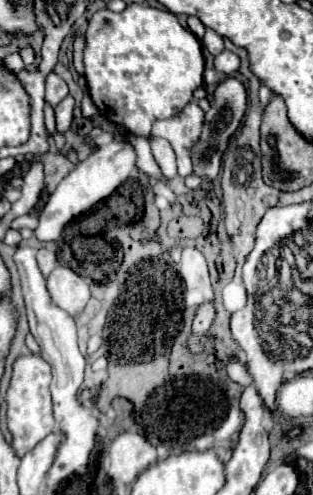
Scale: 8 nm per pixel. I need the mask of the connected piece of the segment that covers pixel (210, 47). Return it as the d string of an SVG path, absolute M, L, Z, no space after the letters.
M207 29L205 37L203 37L201 41L203 41L205 49L207 49L211 55L219 55L219 53L223 51L223 39L221 39L213 29Z

